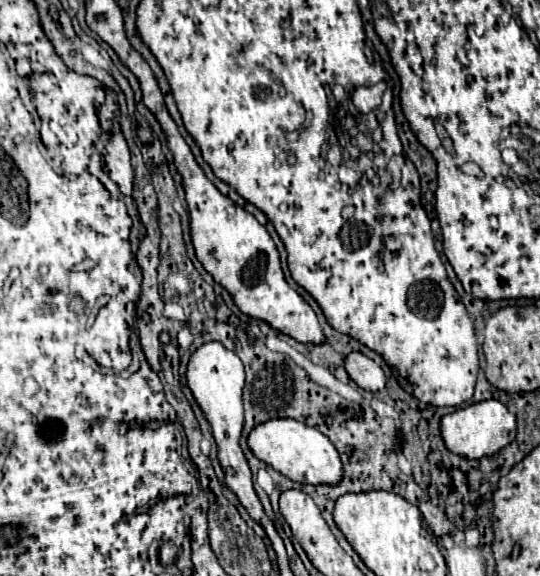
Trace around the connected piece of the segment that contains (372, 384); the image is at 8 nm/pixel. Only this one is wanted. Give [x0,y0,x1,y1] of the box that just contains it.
[344,351,384,391]

